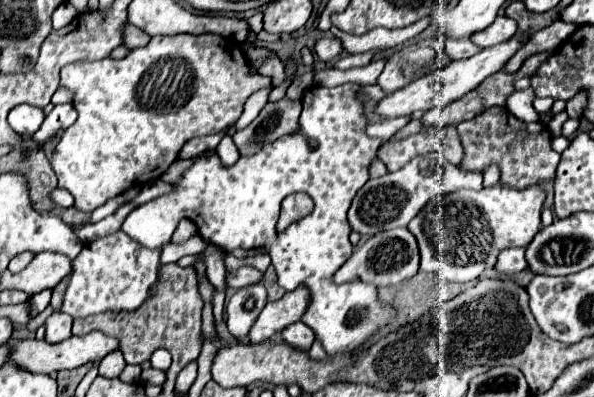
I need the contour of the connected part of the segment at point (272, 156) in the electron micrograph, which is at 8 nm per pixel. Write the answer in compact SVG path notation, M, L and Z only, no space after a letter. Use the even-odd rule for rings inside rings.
M343 83L337 87L311 85L301 97L301 103L303 103L303 113L299 119L301 133L267 143L253 155L241 155L239 161L231 167L225 167L217 153L207 153L207 155L197 157L193 165L173 183L171 193L155 197L139 205L137 209L133 209L123 223L123 231L137 243L149 249L157 249L157 245L165 245L171 241L171 235L181 219L189 219L197 225L201 237L207 243L221 245L221 249L225 251L233 251L239 247L249 250L265 245L265 241L269 241L269 255L277 273L279 287L283 287L285 291L295 291L299 285L309 289L309 305L301 321L315 331L315 337L321 339L327 355L337 355L343 351L349 353L349 351L359 349L371 335L375 335L375 331L379 331L383 325L395 319L395 311L377 299L375 285L361 283L361 281L343 283L343 285L333 283L333 273L353 253L353 245L349 243L351 229L347 221L347 209L355 193L369 181L369 167L381 145L381 139L371 139L365 133L367 117L365 117L363 101L359 99L359 89L361 85L357 83ZM307 139L315 139L319 147L311 151L307 147ZM297 191L309 193L309 197L315 199L315 209L311 215L299 221L293 221L285 229L285 233L277 233L275 225L279 219L281 201L289 193L297 193Z

